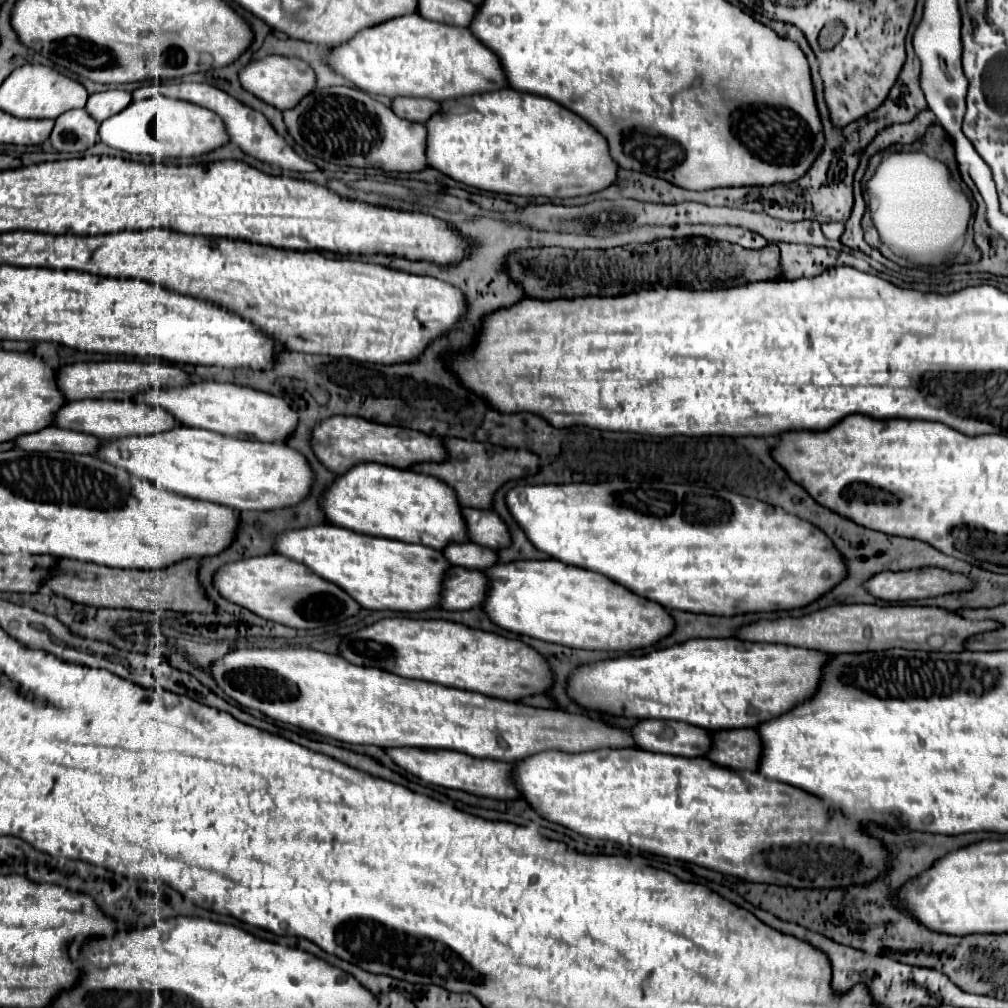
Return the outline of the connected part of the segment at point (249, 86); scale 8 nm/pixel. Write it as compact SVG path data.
M270 55L264 57L262 61L250 61L248 67L242 69L242 87L250 93L254 93L258 99L266 101L268 105L284 111L296 107L306 95L314 91L316 85L316 73L314 69L304 63L298 57L280 57L280 55Z

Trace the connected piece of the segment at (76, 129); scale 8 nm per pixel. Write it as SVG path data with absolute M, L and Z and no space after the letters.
M72 109L58 117L50 143L62 153L80 153L98 141L98 123L84 111Z

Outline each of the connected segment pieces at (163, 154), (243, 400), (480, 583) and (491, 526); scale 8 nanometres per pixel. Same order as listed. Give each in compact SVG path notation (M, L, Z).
M164 95L132 101L126 111L102 121L100 139L108 147L130 155L150 155L156 163L164 163L166 159L200 157L230 141L224 121L214 111L188 101L168 99Z
M196 381L188 387L176 389L152 387L150 391L138 395L134 401L160 405L166 411L170 411L182 425L194 425L238 439L258 439L268 443L284 443L298 429L300 423L300 415L282 397L274 397L270 393L234 383Z
M452 567L448 569L442 607L450 611L466 611L482 605L488 593L488 575L484 571Z
M464 509L464 519L468 523L470 539L478 545L490 547L494 551L506 549L512 539L508 525L494 513L494 511L482 511L482 509Z

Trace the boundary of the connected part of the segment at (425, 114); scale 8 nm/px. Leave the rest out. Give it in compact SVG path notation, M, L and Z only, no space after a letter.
M396 97L392 107L398 117L414 123L426 123L432 115L440 111L440 103L434 103L432 99L414 99L414 97L404 97L404 99Z

